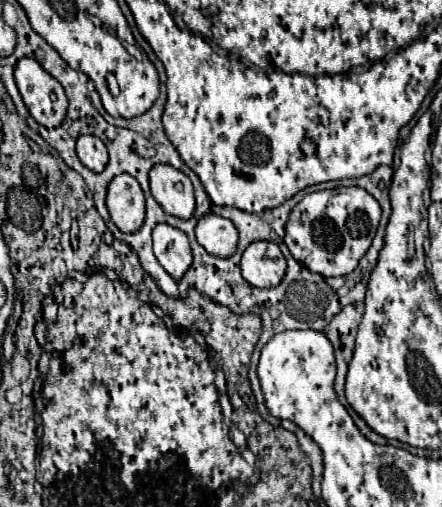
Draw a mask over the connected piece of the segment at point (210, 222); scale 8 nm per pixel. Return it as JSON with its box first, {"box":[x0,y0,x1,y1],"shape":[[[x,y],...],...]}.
{"box":[196,214,238,258],"shape":[[[208,214],[196,224],[196,240],[216,258],[230,258],[238,246],[238,230],[222,216]]]}

